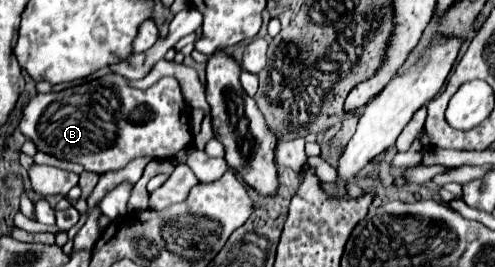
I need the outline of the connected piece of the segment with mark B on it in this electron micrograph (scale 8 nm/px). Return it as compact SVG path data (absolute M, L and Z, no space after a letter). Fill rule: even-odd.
M115 73L105 75L103 79L73 85L59 93L35 95L29 101L29 105L23 109L19 129L27 139L31 139L35 143L35 147L39 151L49 153L63 161L79 163L85 167L85 171L81 173L81 181L79 181L79 187L83 189L81 197L89 197L89 193L97 185L101 173L123 169L129 161L133 161L135 157L141 157L141 155L153 155L157 159L173 157L177 151L189 147L189 143L193 139L187 131L187 105L183 101L177 79L163 77L153 87L141 91L141 89L129 87L127 79L121 75L115 75Z

